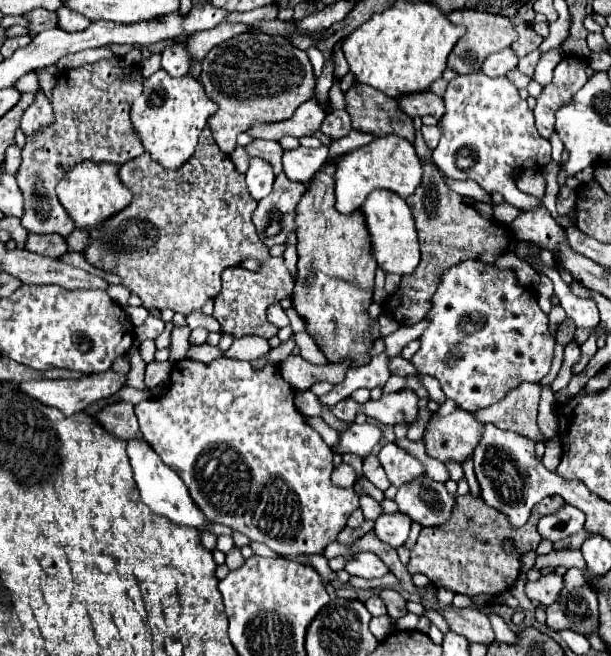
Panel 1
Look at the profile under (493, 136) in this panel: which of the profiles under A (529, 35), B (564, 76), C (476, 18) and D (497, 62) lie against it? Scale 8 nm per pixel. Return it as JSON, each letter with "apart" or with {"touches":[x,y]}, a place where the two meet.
{"A":"apart","B":{"touches":[536,128]},"C":{"touches":[469,72]},"D":{"touches":[491,76]}}

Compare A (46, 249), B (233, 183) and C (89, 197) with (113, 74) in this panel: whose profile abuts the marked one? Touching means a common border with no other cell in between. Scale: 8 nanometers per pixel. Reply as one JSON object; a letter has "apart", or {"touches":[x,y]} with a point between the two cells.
{"A":{"touches":[48,234]},"B":{"touches":[131,158]},"C":{"touches":[66,175]}}

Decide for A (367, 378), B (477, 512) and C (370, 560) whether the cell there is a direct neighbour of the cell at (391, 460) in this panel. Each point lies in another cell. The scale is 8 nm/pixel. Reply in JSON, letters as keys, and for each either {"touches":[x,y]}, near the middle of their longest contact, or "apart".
{"A":"apart","B":"apart","C":"apart"}

